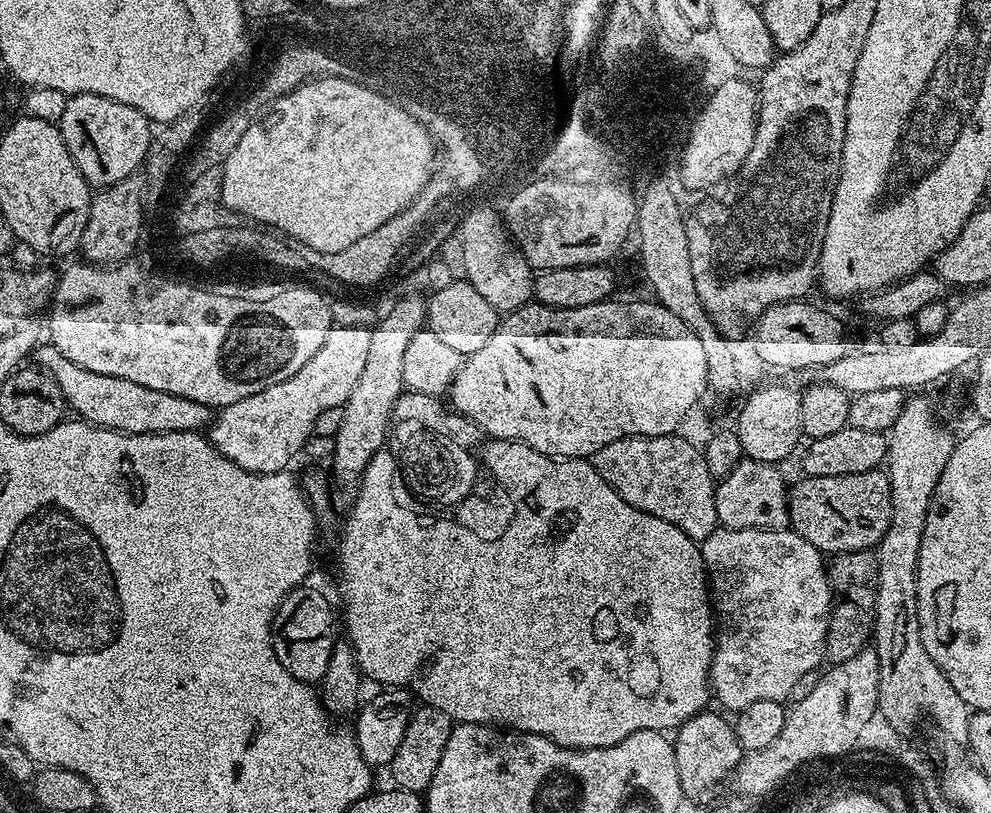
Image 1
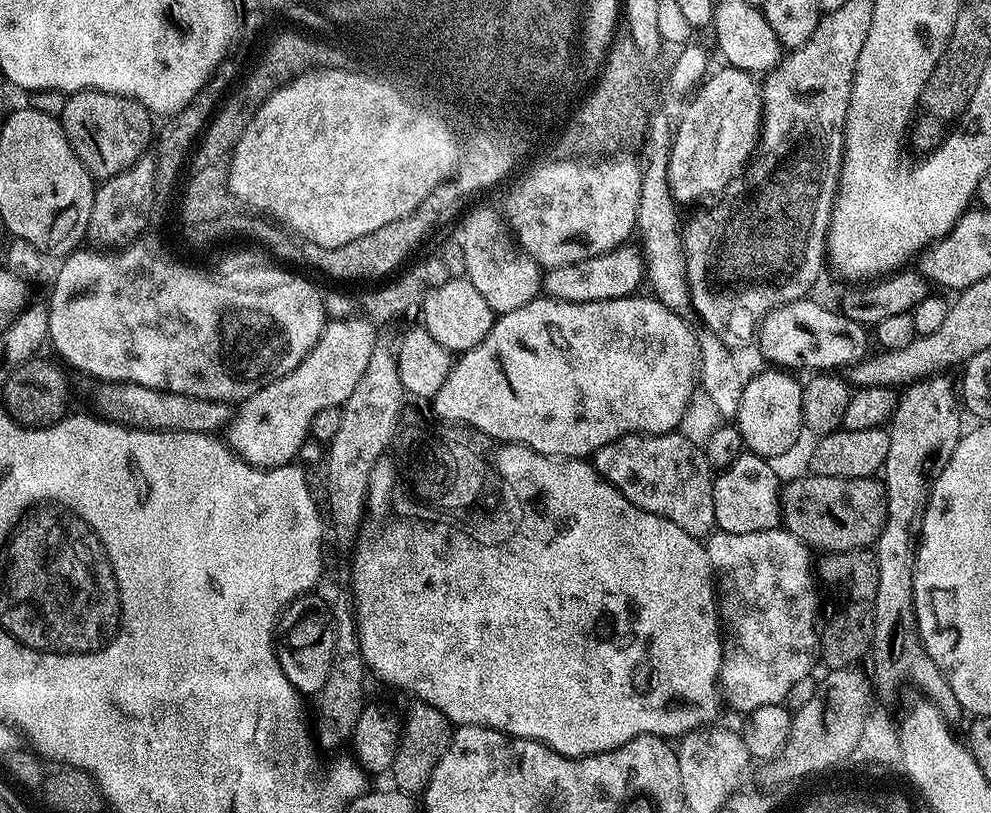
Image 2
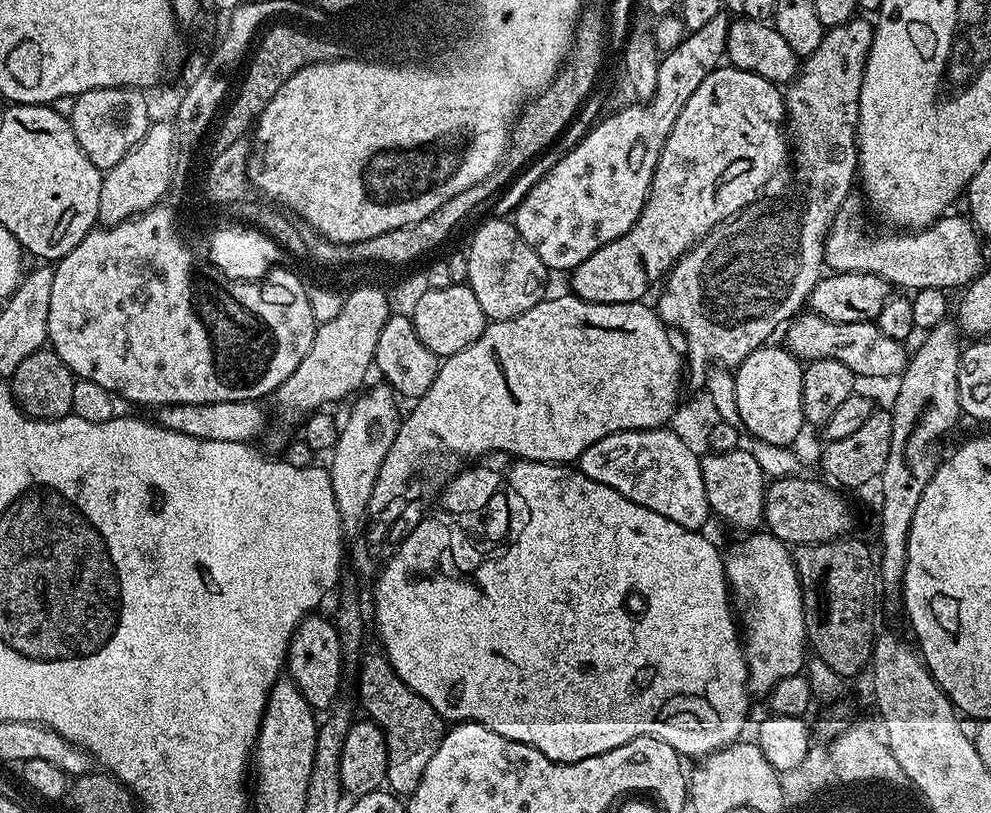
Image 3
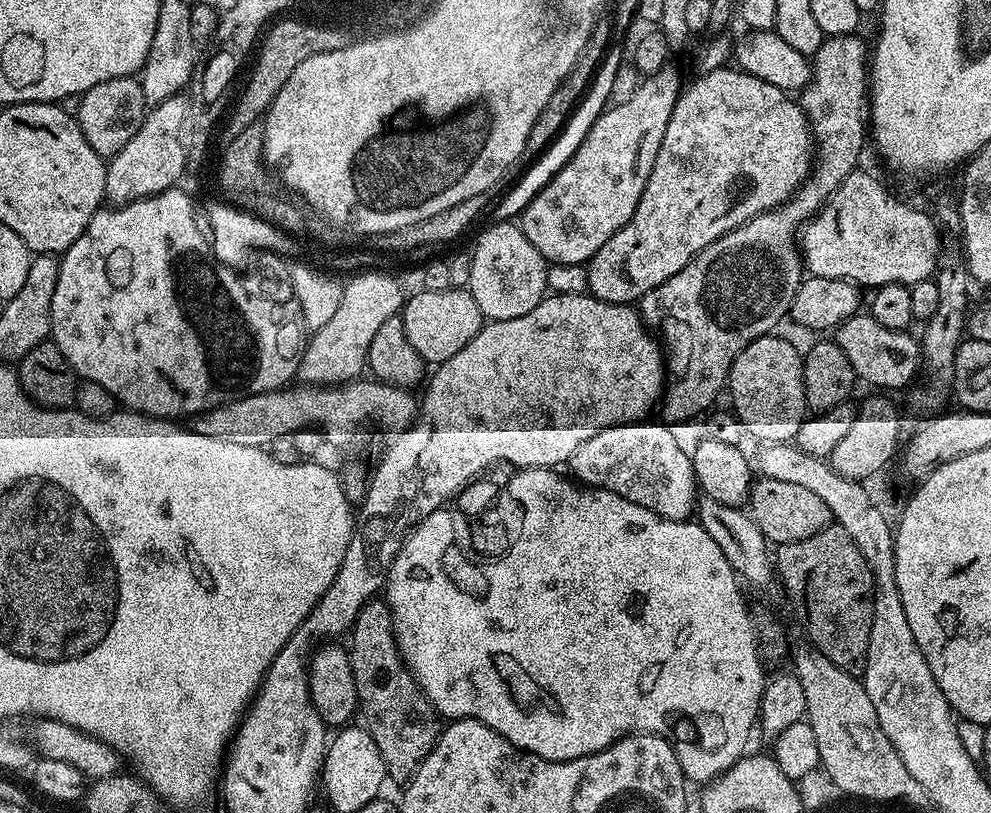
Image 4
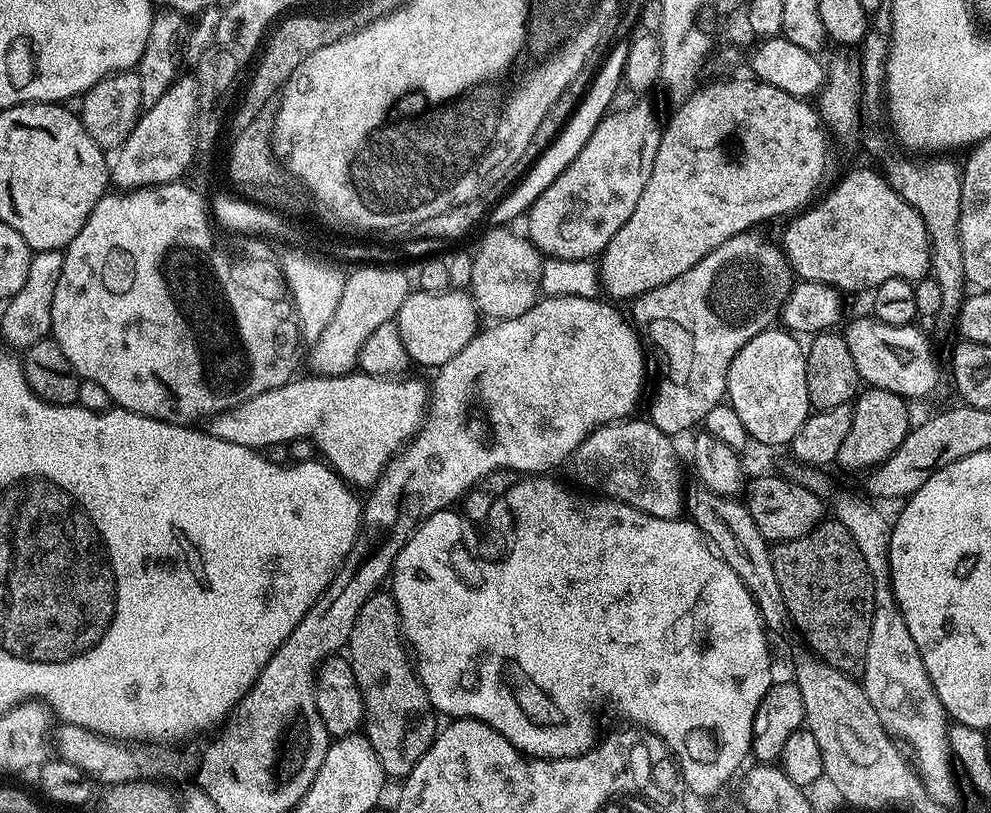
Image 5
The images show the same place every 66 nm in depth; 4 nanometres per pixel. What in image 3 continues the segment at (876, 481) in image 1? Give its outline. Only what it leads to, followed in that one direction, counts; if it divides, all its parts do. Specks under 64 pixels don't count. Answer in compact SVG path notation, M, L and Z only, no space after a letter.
M797 474L773 479L767 485L764 524L772 536L789 545L799 546L821 544L822 541L841 539L851 533L848 531L852 528L854 518L847 498L843 496L845 493L831 483L820 480L807 480L804 474Z

